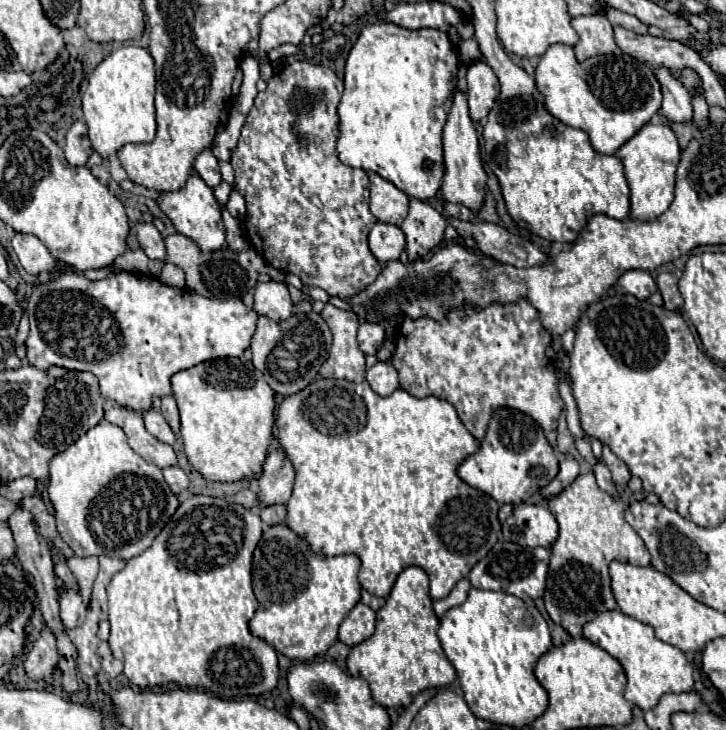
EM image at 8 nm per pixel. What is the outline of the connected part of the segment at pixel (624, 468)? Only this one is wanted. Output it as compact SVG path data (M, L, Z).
M604 445L604 451L602 451L602 461L610 467L612 479L614 479L614 483L616 483L618 487L624 487L624 485L630 481L630 469L628 469L628 465L626 465L622 459L618 459L618 457L610 451L610 447L606 447L606 445Z

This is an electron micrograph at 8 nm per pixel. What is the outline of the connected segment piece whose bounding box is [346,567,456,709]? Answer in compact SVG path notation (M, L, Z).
M406 567L398 575L398 579L392 587L392 593L386 599L386 605L378 611L374 635L350 649L350 655L346 660L346 669L350 671L352 677L362 677L368 681L372 699L378 705L390 707L390 709L406 709L412 703L416 693L430 689L430 687L446 687L456 679L456 669L452 667L452 663L448 661L448 657L440 645L438 627L440 627L440 621L432 609L432 599L428 595L426 571L420 567Z

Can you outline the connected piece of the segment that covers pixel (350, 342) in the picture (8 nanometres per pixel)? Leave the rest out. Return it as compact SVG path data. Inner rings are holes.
M326 303L320 315L324 317L332 333L332 347L330 347L328 359L320 367L320 377L362 383L366 365L365 355L360 351L356 341L356 331L358 331L356 313L342 311Z

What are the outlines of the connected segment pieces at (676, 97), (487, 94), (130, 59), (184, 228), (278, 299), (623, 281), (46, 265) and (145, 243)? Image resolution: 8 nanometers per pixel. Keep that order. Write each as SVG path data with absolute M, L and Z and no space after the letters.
M668 67L654 69L656 79L662 87L662 109L660 113L670 121L690 121L692 119L692 101L686 85L676 77Z
M486 61L470 63L466 81L468 81L470 117L476 123L476 121L482 121L488 115L488 111L494 107L496 97L500 93L500 85Z
M134 45L120 47L94 69L94 73L90 75L88 89L82 95L82 111L84 111L84 119L88 125L88 137L90 137L94 153L98 153L102 159L110 159L126 143L150 143L156 137L155 90L155 63L148 49L134 47Z
M192 175L184 189L172 191L172 193L162 193L162 199L158 201L158 205L172 219L178 233L190 237L200 247L200 251L220 251L220 249L228 247L220 207L212 195L212 189L198 175Z
M278 281L258 283L254 291L254 309L272 321L288 319L292 315L292 301L286 285Z
M626 271L618 279L618 291L630 293L636 299L648 299L656 291L656 283L648 271Z
M16 233L14 239L12 239L12 247L14 247L14 251L16 251L22 267L30 275L50 273L56 267L54 257L50 255L50 251L46 249L46 245L36 235Z
M144 221L134 223L134 233L136 233L136 239L138 239L140 247L144 249L144 253L150 259L162 259L164 257L164 253L166 253L164 239L152 223L144 223Z

